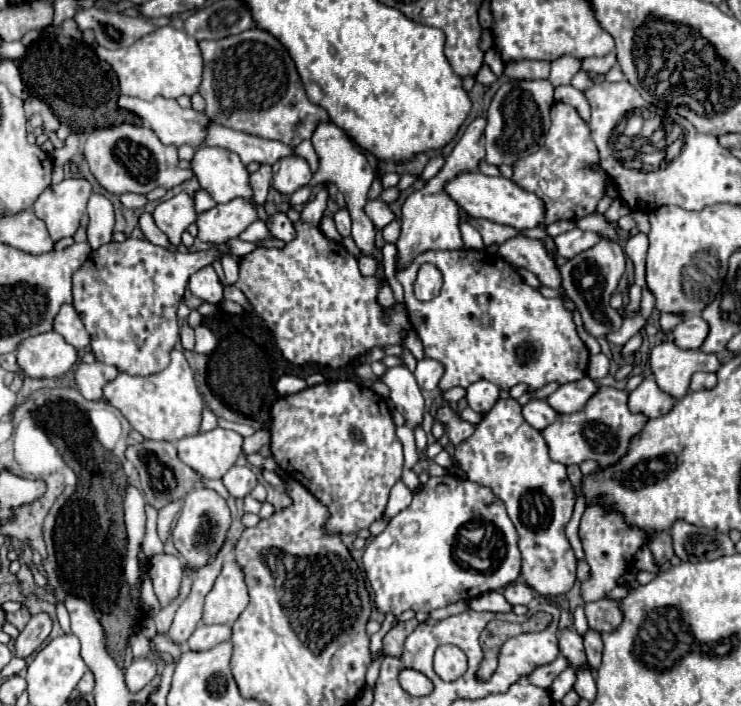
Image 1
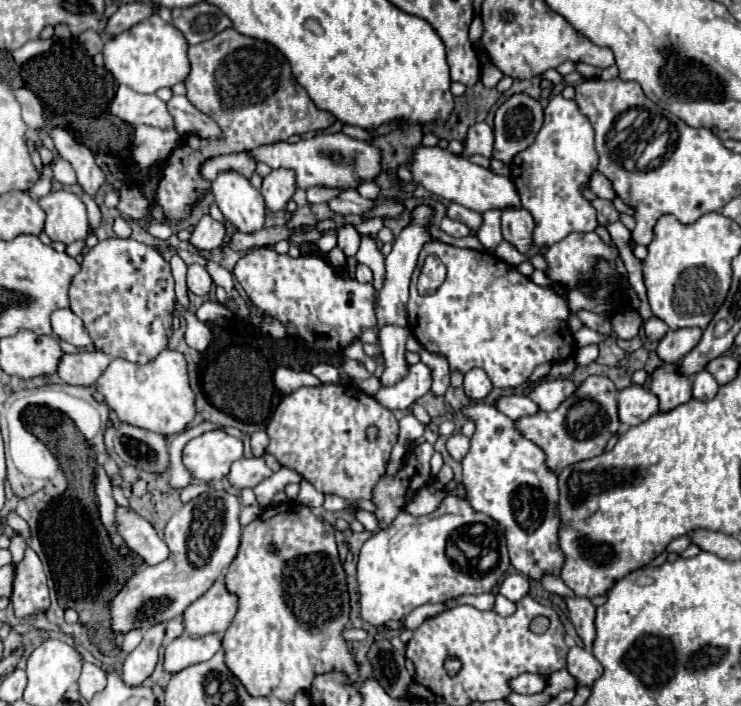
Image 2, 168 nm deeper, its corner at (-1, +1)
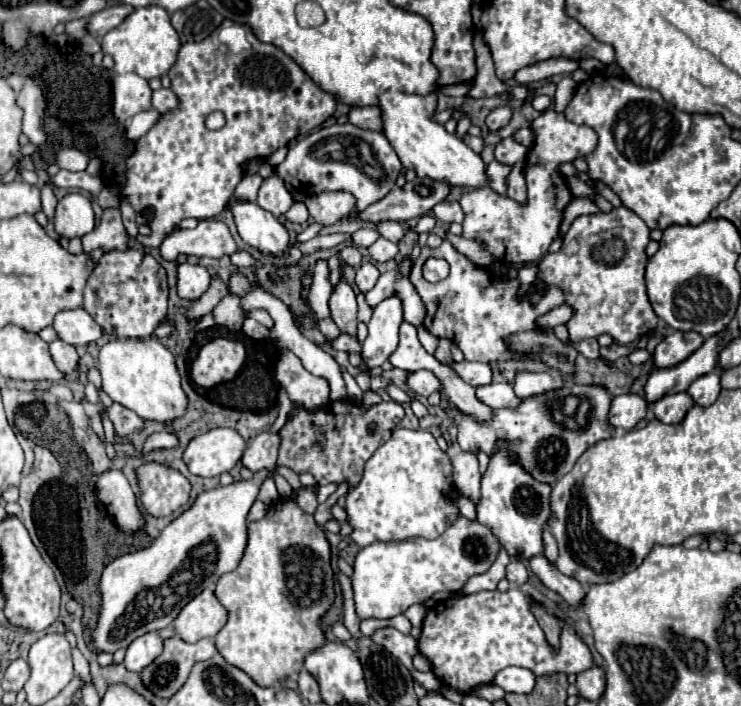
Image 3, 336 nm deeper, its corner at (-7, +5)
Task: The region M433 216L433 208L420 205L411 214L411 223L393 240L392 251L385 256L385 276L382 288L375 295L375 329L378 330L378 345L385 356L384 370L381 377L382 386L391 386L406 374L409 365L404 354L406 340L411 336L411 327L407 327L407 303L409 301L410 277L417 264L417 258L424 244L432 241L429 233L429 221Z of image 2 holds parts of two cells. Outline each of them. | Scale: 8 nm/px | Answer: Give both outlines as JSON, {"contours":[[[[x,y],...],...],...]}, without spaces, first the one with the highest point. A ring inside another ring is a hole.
{"contours":[[[[420,205],[411,214],[411,223],[393,240],[392,251],[385,256],[385,276],[382,288],[375,295],[375,329],[387,326],[407,327],[407,303],[409,301],[410,277],[417,264],[417,258],[424,244],[432,241],[429,233],[429,221],[433,216],[433,208]]],[[[387,326],[382,327],[378,332],[378,345],[385,356],[381,385],[391,386],[408,371],[409,365],[404,354],[407,350],[406,340],[411,336],[411,327]]]]}

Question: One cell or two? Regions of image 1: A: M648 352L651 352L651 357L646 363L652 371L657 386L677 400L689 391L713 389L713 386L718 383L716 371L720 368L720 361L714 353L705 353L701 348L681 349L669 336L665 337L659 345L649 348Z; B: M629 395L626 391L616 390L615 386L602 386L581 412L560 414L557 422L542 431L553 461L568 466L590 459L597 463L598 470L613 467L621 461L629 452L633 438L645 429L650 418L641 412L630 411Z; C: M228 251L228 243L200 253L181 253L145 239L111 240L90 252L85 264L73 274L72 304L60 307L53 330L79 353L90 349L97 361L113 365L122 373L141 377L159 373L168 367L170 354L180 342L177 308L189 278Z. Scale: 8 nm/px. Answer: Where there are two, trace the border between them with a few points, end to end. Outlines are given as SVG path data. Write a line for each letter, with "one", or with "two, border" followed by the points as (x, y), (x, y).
A: two, border (715, 372), (696, 371), (689, 378), (689, 390)
B: one
C: two, border (72, 304), (88, 333), (89, 348)

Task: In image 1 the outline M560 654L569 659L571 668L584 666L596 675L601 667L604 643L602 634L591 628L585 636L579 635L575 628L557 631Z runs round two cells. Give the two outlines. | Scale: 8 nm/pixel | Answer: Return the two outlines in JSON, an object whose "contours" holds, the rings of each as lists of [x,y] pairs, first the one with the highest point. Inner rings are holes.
{"contours":[[[[575,628],[557,631],[558,649],[560,654],[569,659],[571,668],[584,666],[588,668],[585,655],[583,636],[577,633]]],[[[591,628],[583,636],[584,648],[588,668],[596,675],[597,670],[601,667],[604,643],[602,634],[596,633]]]]}

